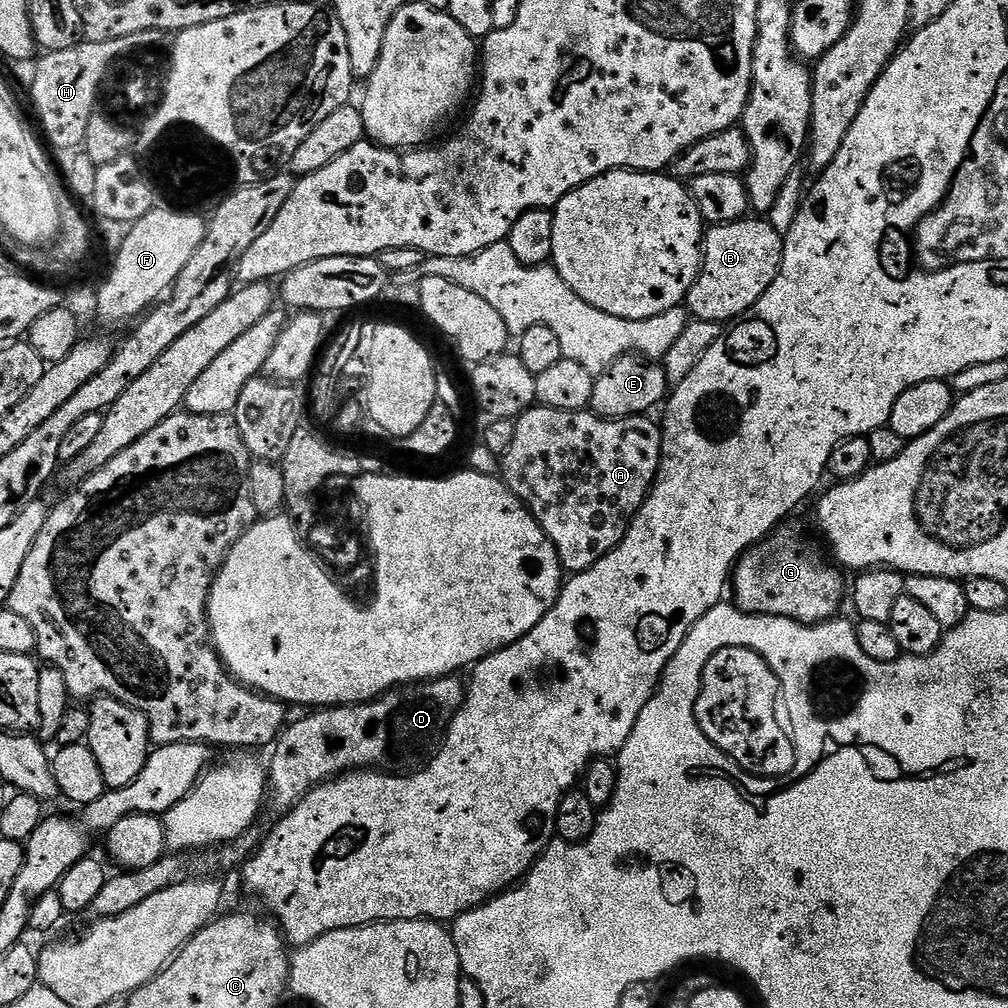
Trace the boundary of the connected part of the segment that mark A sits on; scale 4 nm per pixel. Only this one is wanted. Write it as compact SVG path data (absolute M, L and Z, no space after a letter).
M533 406L527 408L521 416L516 417L516 429L514 430L514 442L510 442L510 450L502 458L502 479L508 487L527 506L530 514L542 526L542 530L554 542L554 546L560 555L560 566L565 573L575 574L585 572L594 562L598 562L610 550L614 550L622 542L628 527L632 525L632 519L638 514L638 510L644 505L644 500L656 483L656 475L660 472L660 459L664 457L664 434L659 423L656 424L647 415L627 416L625 420L607 420L604 416L597 416L591 410L583 412L571 412L570 410L554 410Z

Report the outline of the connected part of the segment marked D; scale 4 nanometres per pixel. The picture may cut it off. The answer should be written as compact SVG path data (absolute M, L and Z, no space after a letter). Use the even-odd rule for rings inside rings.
M455 675L439 676L436 680L426 680L414 684L403 685L399 690L393 690L375 700L367 702L349 702L343 706L324 706L316 712L313 716L304 716L301 720L293 719L291 723L285 727L284 731L280 733L275 745L274 751L276 753L272 756L272 768L270 764L270 804L279 810L287 810L293 808L296 803L302 799L310 790L314 790L319 784L325 783L329 780L335 780L344 775L346 772L353 770L383 770L389 774L411 774L417 770L423 769L424 765L432 759L440 750L440 745L444 743L448 735L448 727L450 722L456 716L456 711L464 704L464 697L466 695L465 681L456 680Z

